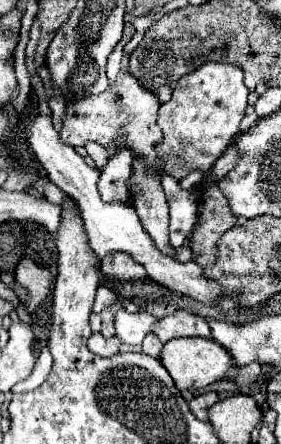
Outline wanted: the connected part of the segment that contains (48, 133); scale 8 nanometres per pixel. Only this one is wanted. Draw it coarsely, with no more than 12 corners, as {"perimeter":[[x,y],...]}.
{"perimeter":[[36,112],[28,144],[78,202],[92,250],[126,252],[148,278],[222,310],[238,296],[160,252],[132,206],[102,202],[90,168]]}

